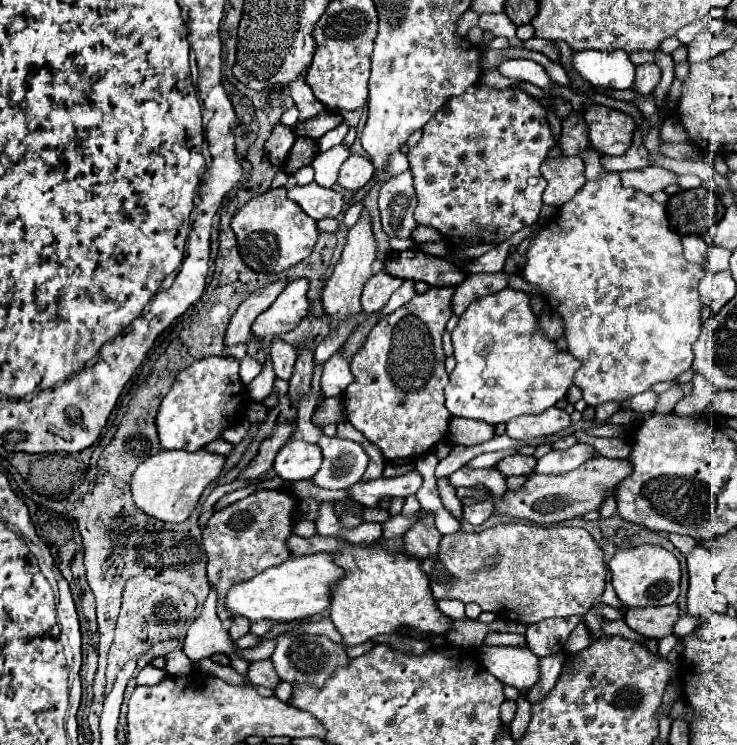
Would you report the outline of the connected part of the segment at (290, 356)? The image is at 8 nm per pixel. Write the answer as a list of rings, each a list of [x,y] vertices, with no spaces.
[[[276,339],[272,343],[272,363],[274,363],[274,371],[280,379],[292,377],[296,355],[298,355],[298,351],[292,345],[284,343],[282,339]]]

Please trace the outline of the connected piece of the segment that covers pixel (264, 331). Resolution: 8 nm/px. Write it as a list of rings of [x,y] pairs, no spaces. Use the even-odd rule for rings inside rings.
[[[304,277],[288,283],[286,289],[278,295],[278,299],[254,321],[254,335],[270,337],[296,329],[298,323],[310,313],[310,301],[306,297],[308,289],[310,281]]]

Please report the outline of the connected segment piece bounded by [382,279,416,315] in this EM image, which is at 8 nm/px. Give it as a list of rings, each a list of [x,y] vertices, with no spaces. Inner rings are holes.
[[[406,279],[404,283],[402,283],[402,287],[392,295],[392,299],[388,301],[388,305],[382,309],[382,315],[388,315],[388,313],[392,313],[392,311],[396,311],[398,307],[402,307],[402,305],[406,305],[414,295],[416,295],[416,289],[414,289],[414,285],[416,285],[416,281],[414,279]]]

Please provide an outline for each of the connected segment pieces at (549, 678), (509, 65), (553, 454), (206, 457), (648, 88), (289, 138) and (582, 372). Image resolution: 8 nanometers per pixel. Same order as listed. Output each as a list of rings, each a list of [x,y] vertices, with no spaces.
[[[554,653],[554,655],[548,655],[548,657],[540,659],[540,681],[528,691],[528,701],[530,703],[540,701],[552,689],[552,685],[556,683],[556,677],[560,675],[560,669],[562,669],[564,661],[566,661],[564,653]]]
[[[510,59],[502,61],[498,65],[498,71],[514,81],[528,81],[534,83],[536,87],[552,87],[552,81],[544,67],[536,61],[524,61],[524,59]]]
[[[576,443],[564,451],[552,449],[548,455],[538,459],[536,473],[554,473],[554,475],[568,473],[568,471],[574,471],[576,467],[580,467],[582,463],[586,463],[588,459],[592,459],[594,455],[596,455],[596,451],[588,443]]]
[[[158,451],[156,455],[148,457],[144,463],[138,465],[138,469],[132,475],[130,487],[134,495],[134,503],[148,513],[150,517],[156,517],[160,521],[168,523],[182,523],[198,505],[198,499],[202,491],[218,479],[226,465],[224,455],[202,451]]]
[[[644,63],[636,67],[636,83],[634,83],[634,91],[638,93],[652,93],[654,87],[660,83],[662,79],[662,71],[656,63]]]
[[[278,123],[270,135],[270,139],[266,141],[266,153],[270,155],[270,161],[276,167],[284,167],[290,149],[294,145],[294,131],[292,127],[286,127],[282,123]]]
[[[602,171],[602,175],[598,179],[586,181],[586,185],[568,201],[564,203],[558,213],[532,237],[528,249],[526,249],[526,263],[520,271],[522,279],[540,289],[542,297],[546,299],[546,303],[562,317],[564,321],[564,337],[568,341],[568,351],[582,361],[582,367],[576,371],[574,377],[574,385],[582,389],[584,393],[584,401],[590,407],[600,407],[606,401],[628,401],[638,393],[644,393],[648,389],[652,389],[652,385],[662,383],[662,381],[676,381],[678,375],[682,375],[686,369],[692,367],[692,345],[700,335],[700,327],[702,327],[702,319],[700,319],[700,295],[698,295],[698,283],[702,279],[702,275],[706,275],[706,269],[702,267],[694,267],[692,263],[686,263],[684,255],[682,255],[682,243],[680,237],[670,229],[670,221],[668,221],[668,213],[666,213],[666,205],[656,203],[650,195],[630,189],[630,187],[622,187],[620,183],[620,173],[612,173],[612,171]]]

